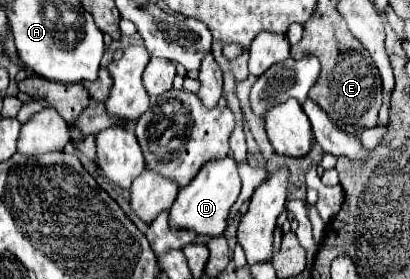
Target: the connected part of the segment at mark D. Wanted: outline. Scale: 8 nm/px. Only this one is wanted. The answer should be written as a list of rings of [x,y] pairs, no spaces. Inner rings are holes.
[[[233,157],[209,161],[201,167],[197,177],[179,191],[173,207],[171,207],[171,227],[175,229],[193,229],[199,235],[223,235],[227,227],[227,215],[231,205],[237,201],[241,193],[241,177],[237,173],[237,161]]]

